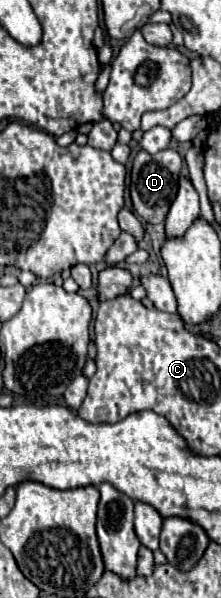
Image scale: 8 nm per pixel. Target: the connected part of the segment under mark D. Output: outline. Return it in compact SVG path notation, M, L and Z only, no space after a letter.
M140 150L134 158L134 168L130 174L130 196L132 196L132 204L134 210L138 212L138 216L142 216L146 222L150 224L158 224L164 222L170 204L176 198L178 192L178 176L180 176L180 166L182 166L182 158L176 150L162 150L158 154L148 154L144 150Z

